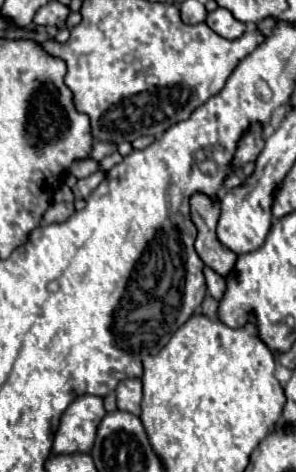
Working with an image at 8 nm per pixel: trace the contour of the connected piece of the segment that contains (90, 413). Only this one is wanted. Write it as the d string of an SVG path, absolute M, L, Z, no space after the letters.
M95 395L77 397L61 415L59 429L53 439L53 455L91 453L97 425L105 417L103 399Z

